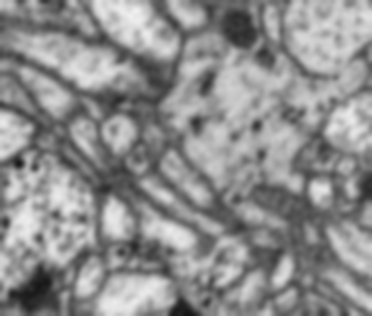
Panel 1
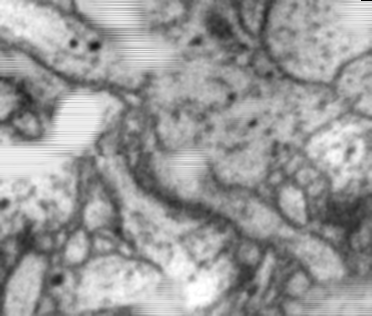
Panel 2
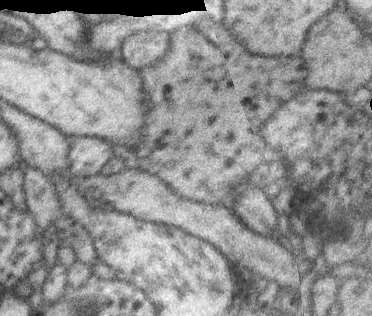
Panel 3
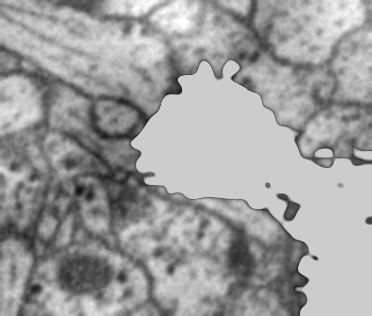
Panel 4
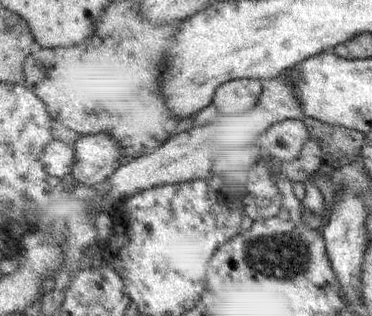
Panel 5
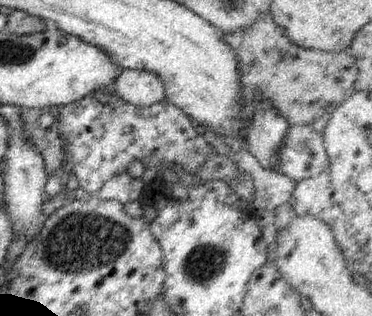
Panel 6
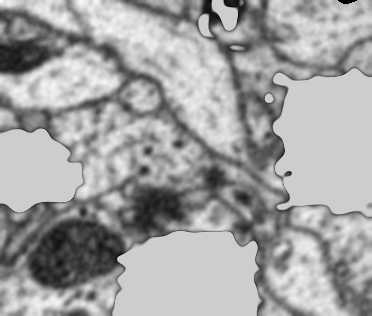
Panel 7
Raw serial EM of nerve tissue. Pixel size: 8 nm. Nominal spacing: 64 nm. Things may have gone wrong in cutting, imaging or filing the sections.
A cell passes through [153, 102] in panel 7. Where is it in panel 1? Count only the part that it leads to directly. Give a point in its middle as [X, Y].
[120, 133]

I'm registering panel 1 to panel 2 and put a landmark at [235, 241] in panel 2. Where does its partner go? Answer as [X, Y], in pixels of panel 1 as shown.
[261, 227]

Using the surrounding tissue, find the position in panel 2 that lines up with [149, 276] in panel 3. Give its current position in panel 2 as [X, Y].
[166, 258]

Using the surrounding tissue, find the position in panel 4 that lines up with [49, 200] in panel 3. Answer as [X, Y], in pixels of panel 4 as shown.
[67, 156]

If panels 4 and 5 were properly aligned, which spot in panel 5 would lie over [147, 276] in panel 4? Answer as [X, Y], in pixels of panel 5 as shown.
[212, 259]

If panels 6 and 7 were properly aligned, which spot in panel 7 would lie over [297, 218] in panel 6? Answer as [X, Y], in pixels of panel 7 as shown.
[293, 232]

